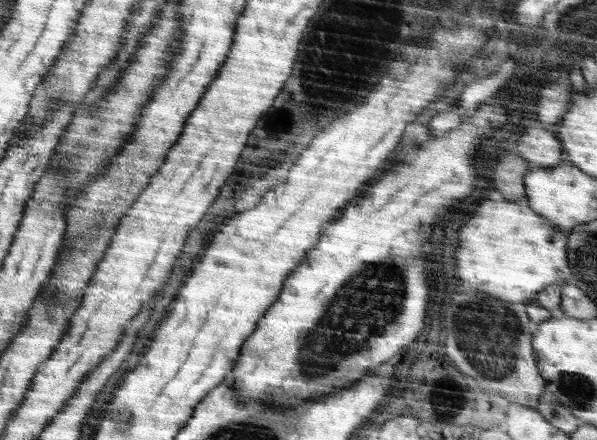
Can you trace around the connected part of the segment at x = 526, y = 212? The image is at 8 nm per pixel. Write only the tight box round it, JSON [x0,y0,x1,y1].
[453,199,571,304]

